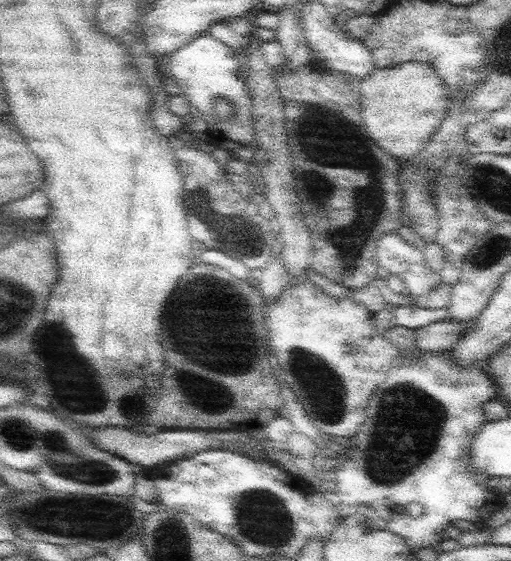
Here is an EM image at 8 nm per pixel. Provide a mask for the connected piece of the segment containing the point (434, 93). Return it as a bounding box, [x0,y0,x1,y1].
[360,61,450,161]

